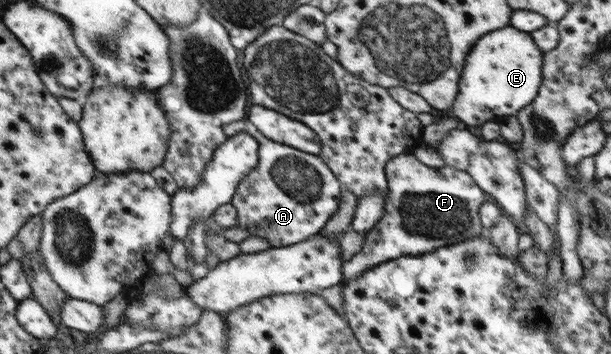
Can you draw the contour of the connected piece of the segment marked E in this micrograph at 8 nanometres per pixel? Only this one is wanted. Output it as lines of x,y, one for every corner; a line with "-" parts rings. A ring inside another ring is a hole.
512,26
482,36
466,60
466,76
462,76
462,92
458,92
458,104
453,104
452,114
472,126
480,126
489,120
508,118
518,114
520,108
532,103
540,80
544,82
542,52
532,38

